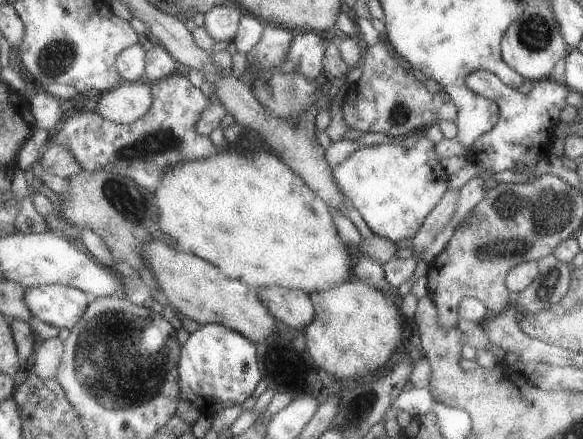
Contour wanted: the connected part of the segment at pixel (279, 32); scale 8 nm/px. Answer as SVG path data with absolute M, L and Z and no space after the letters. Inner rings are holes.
M267 25L259 43L247 54L247 61L256 67L276 67L285 61L291 43L295 41L296 31L282 25Z

